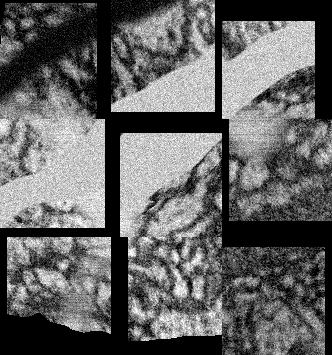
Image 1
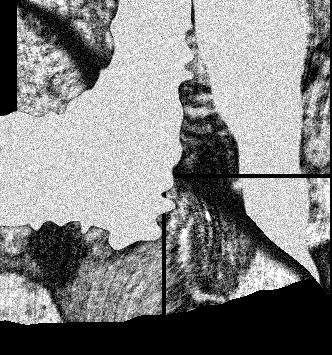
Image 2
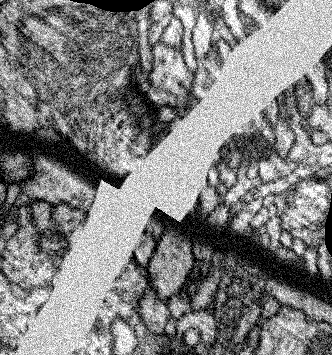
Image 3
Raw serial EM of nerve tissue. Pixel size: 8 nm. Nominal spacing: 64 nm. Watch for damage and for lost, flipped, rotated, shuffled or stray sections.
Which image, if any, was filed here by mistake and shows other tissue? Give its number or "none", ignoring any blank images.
2

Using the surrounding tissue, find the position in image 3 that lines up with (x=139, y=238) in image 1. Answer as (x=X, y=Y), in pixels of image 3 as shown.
(x=134, y=337)

